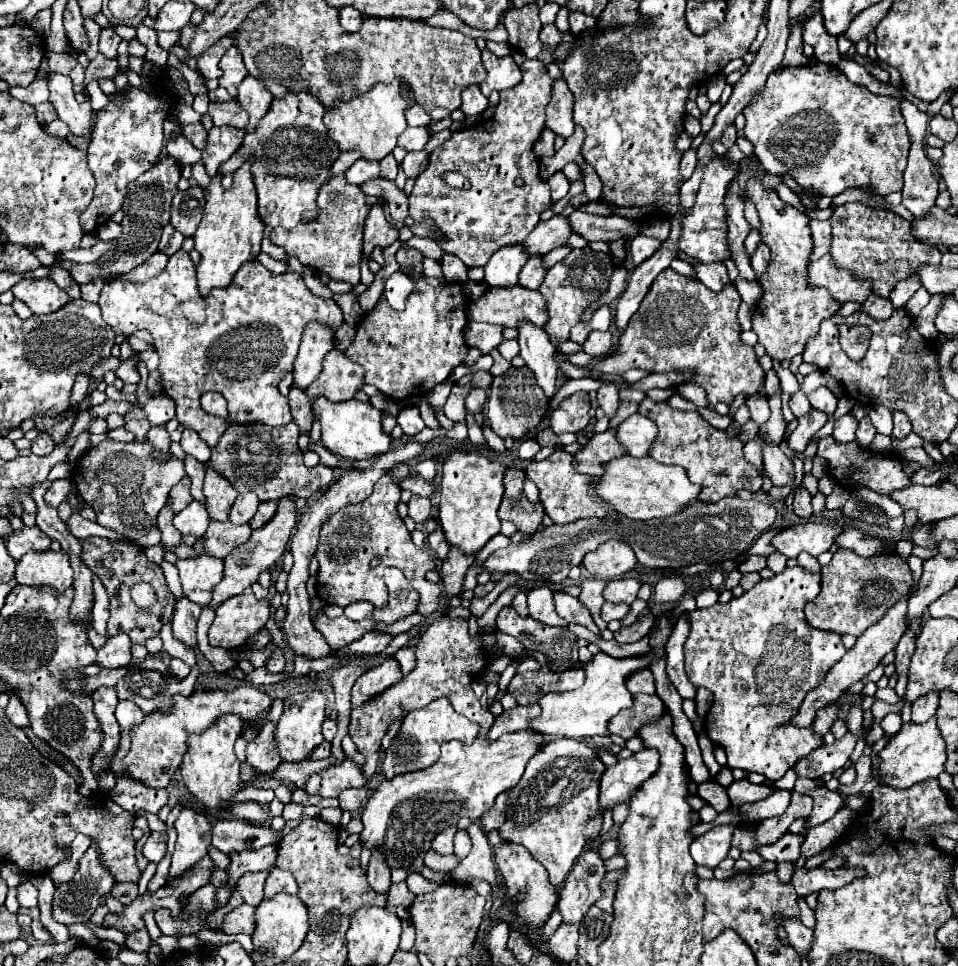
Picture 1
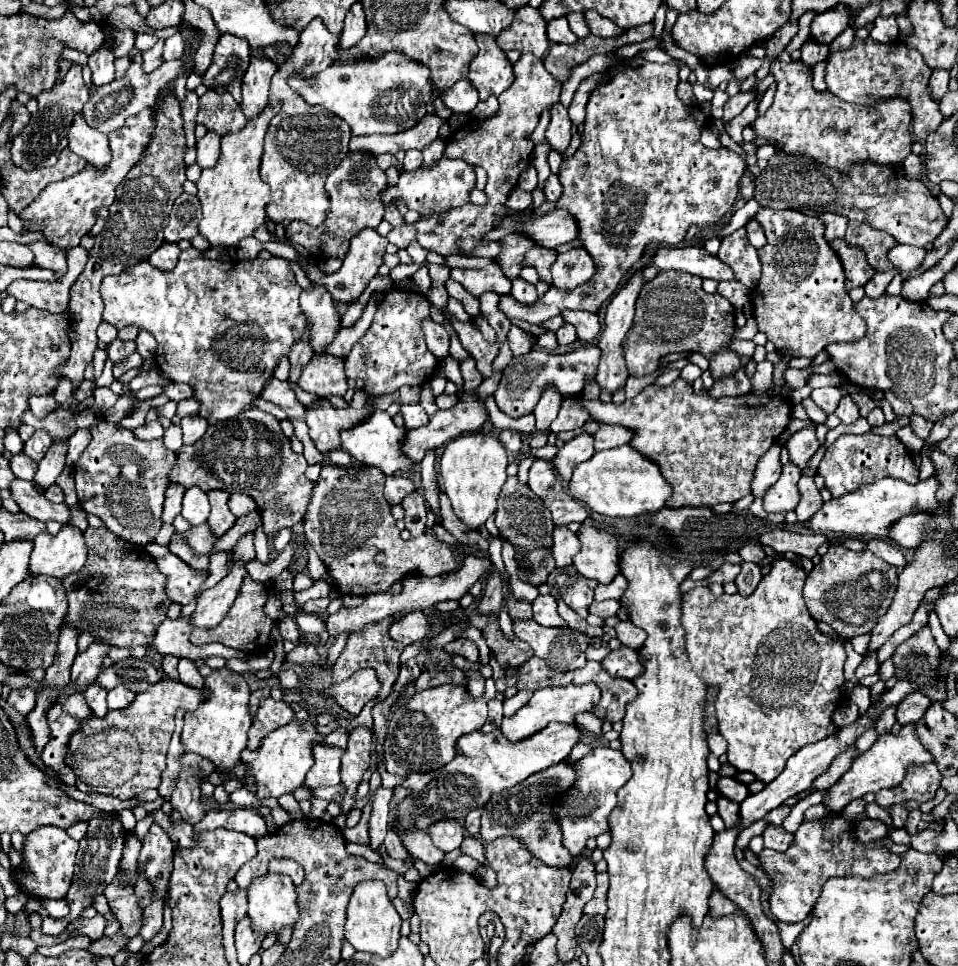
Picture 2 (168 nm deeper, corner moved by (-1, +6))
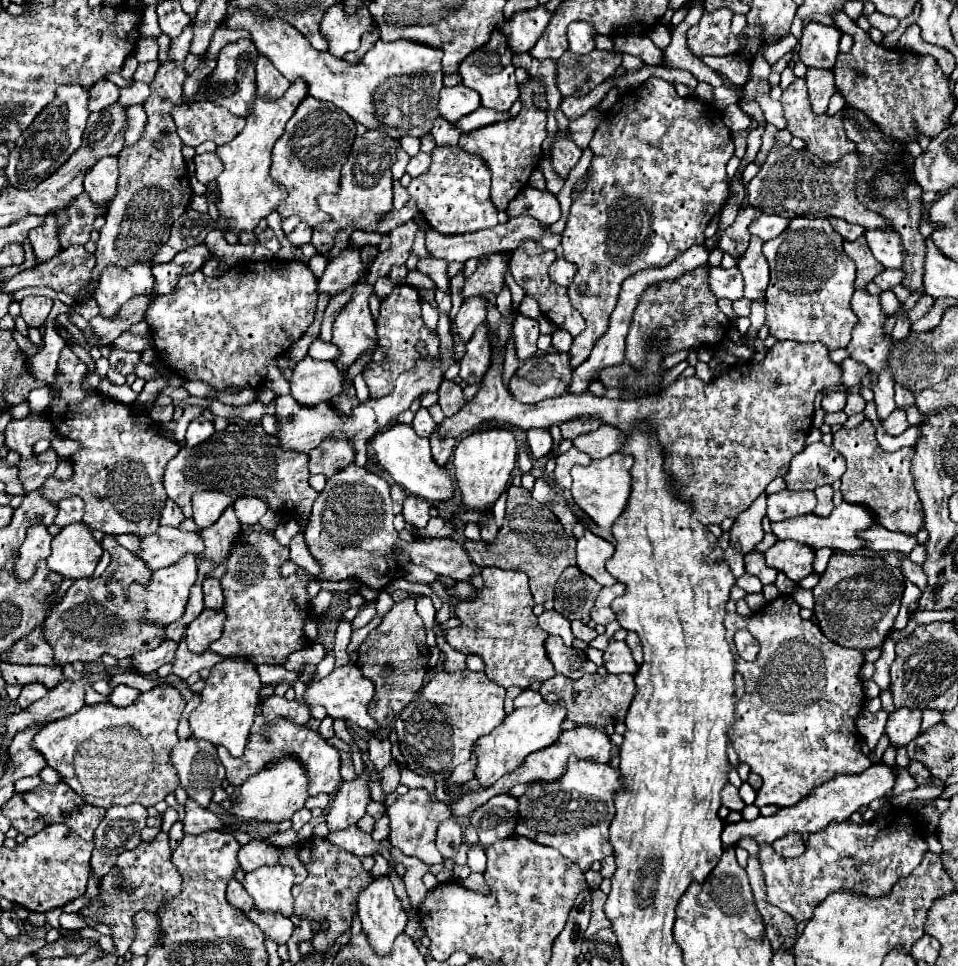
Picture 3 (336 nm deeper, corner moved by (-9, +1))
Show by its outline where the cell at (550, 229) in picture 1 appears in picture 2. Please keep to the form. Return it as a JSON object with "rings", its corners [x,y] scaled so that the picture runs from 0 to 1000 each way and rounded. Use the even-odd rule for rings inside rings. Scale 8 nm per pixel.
{"rings":[[[531,241],[525,247],[521,247],[521,252],[525,252],[525,260],[521,260],[521,264],[517,266],[517,270],[521,272],[521,276],[525,276],[525,285],[529,285],[529,289],[540,289],[542,281],[544,281],[544,270],[548,266],[548,262],[558,256],[558,252],[554,247],[550,247],[548,243],[540,243],[540,241]]]}

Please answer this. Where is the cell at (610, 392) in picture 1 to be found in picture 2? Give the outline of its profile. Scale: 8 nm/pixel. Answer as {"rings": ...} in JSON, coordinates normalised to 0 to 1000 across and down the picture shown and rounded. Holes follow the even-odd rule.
{"rings":[[[663,283],[644,303],[642,307],[636,312],[636,316],[632,318],[632,339],[625,347],[625,361],[627,361],[627,372],[625,372],[625,380],[623,380],[623,390],[621,394],[625,396],[625,401],[632,401],[636,403],[638,407],[642,407],[646,401],[652,399],[657,386],[654,386],[654,380],[652,380],[652,372],[650,372],[650,351],[654,347],[654,343],[659,341],[659,334],[661,334],[661,324],[663,324],[663,312],[665,312],[665,305],[671,297],[671,287],[669,283]]]}

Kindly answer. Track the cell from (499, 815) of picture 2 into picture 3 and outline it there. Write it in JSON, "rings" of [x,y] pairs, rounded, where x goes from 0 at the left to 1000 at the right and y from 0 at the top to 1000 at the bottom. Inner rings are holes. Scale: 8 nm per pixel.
{"rings":[[[521,822],[492,843],[492,855],[500,863],[500,874],[508,878],[519,870],[535,865],[540,847],[542,828],[531,822]]]}

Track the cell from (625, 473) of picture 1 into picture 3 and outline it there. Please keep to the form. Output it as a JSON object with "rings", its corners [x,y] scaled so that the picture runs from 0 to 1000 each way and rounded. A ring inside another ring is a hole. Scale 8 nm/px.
{"rings":[[[642,470],[638,474],[619,476],[615,482],[600,482],[596,487],[596,493],[598,493],[596,513],[598,513],[600,522],[619,540],[623,540],[627,547],[638,547],[642,542],[642,538],[654,526],[654,518],[659,513],[659,501],[661,501],[659,482],[661,482],[661,474],[659,472],[654,472],[654,470]]]}

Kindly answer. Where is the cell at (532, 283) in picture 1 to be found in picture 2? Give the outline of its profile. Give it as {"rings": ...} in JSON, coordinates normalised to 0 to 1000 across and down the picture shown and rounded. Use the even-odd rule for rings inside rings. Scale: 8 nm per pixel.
{"rings":[[[540,287],[538,293],[535,293],[535,299],[533,299],[533,305],[542,314],[558,314],[561,299],[558,299],[558,295],[554,295],[554,293],[550,293],[550,291],[546,291],[546,289]]]}

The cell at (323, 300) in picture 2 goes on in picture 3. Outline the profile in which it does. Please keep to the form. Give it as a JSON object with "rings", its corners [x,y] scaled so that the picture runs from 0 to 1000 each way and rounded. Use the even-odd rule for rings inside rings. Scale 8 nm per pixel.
{"rings":[[[362,257],[352,267],[348,267],[339,284],[331,290],[331,302],[343,304],[348,308],[350,304],[366,298],[371,290],[375,290],[375,282],[379,282],[379,271],[375,269],[375,257]]]}

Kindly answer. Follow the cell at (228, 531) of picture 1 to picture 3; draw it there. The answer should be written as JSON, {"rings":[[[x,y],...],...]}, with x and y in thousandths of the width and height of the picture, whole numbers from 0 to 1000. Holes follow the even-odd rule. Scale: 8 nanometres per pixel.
{"rings":[[[166,545],[162,555],[147,557],[145,576],[158,586],[158,590],[164,590],[183,584],[195,573],[210,576],[212,569],[214,563],[208,551],[191,551],[187,547]]]}

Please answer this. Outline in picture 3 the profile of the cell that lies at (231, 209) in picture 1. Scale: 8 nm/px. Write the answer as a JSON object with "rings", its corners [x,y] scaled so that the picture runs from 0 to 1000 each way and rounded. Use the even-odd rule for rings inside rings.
{"rings":[[[310,83],[304,87],[304,91],[297,95],[293,104],[281,106],[281,104],[268,104],[264,120],[258,122],[256,133],[237,149],[227,151],[227,161],[233,168],[233,178],[224,184],[224,199],[216,193],[216,205],[227,213],[229,226],[237,228],[237,240],[252,242],[252,240],[264,240],[268,232],[279,226],[300,201],[283,186],[281,172],[283,172],[283,155],[287,145],[295,139],[297,128],[302,120],[308,116],[312,106],[320,99],[320,89],[316,83]]]}

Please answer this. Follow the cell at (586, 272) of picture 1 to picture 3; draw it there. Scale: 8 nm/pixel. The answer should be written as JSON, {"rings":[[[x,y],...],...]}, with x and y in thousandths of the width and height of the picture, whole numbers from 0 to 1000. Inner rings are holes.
{"rings":[[[590,267],[579,269],[579,275],[573,277],[573,286],[577,292],[581,292],[584,296],[594,296],[598,292],[598,286],[602,284],[602,275],[598,271],[592,271]]]}

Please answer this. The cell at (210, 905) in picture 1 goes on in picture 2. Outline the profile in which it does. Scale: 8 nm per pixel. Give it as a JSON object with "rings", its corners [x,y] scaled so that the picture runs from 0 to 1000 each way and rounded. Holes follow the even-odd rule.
{"rings":[[[160,933],[151,943],[149,943],[149,955],[145,962],[145,968],[151,974],[158,974],[170,958],[170,933]]]}

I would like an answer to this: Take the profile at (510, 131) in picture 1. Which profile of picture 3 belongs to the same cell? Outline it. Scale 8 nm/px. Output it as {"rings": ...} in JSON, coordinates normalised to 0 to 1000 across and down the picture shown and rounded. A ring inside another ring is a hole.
{"rings":[[[552,81],[550,85],[546,85],[544,89],[544,116],[527,126],[519,126],[519,128],[510,128],[506,133],[494,135],[490,139],[481,139],[479,143],[479,153],[483,153],[490,159],[500,161],[513,176],[515,180],[515,193],[513,193],[513,205],[515,211],[521,217],[527,217],[529,211],[533,209],[535,201],[540,201],[552,184],[552,178],[556,178],[565,166],[565,147],[571,143],[571,122],[569,116],[563,114],[556,106],[558,97],[569,97],[567,87],[561,81]]]}

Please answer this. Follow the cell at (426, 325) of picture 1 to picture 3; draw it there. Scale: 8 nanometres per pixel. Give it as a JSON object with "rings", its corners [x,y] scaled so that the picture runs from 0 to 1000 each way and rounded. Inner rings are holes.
{"rings":[[[416,294],[410,298],[410,302],[398,313],[398,327],[391,335],[394,340],[394,352],[396,352],[396,362],[391,364],[389,373],[385,375],[385,379],[379,383],[383,402],[387,406],[387,412],[396,412],[396,410],[404,410],[404,406],[408,406],[408,402],[412,400],[412,391],[419,385],[427,385],[433,381],[433,377],[437,375],[437,364],[433,364],[433,356],[435,352],[442,352],[446,356],[446,369],[450,373],[454,373],[456,364],[458,364],[458,350],[456,346],[452,346],[439,329],[439,311],[433,298],[425,296],[425,294]]]}

